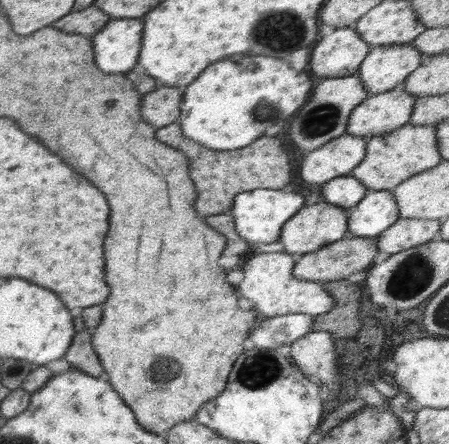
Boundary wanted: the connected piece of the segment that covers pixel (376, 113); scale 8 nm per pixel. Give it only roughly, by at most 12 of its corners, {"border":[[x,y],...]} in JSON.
{"border":[[405,83],[367,97],[345,133],[367,139],[407,123],[417,96]]}

